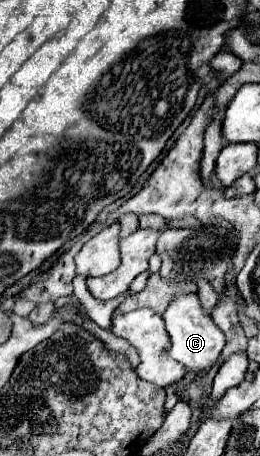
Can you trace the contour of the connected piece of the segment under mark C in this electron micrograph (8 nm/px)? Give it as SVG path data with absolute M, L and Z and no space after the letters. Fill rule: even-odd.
M184 294L180 298L174 298L174 302L170 302L170 306L164 312L164 322L166 322L166 330L170 334L170 340L172 340L170 356L176 362L184 364L186 370L204 372L216 362L216 358L220 356L220 352L224 348L224 334L214 324L210 314L202 308L196 294Z

